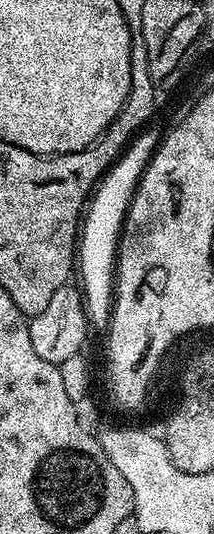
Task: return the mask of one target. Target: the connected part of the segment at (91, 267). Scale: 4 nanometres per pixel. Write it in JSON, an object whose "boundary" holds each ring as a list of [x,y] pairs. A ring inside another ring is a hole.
{"boundary":[[[146,129],[141,132],[122,152],[117,163],[110,168],[102,177],[102,182],[98,184],[92,198],[88,203],[88,210],[84,215],[84,222],[80,227],[80,271],[82,267],[81,290],[84,292],[84,306],[86,308],[86,317],[91,328],[102,327],[109,328],[110,317],[112,314],[112,272],[116,267],[116,248],[120,242],[120,232],[124,226],[124,220],[131,199],[134,198],[135,190],[138,186],[138,180],[142,174],[139,168],[143,168],[143,160],[150,155],[150,149],[155,143],[155,130]]]}

